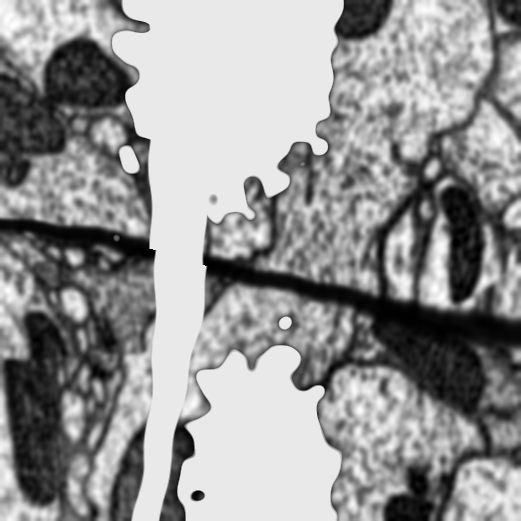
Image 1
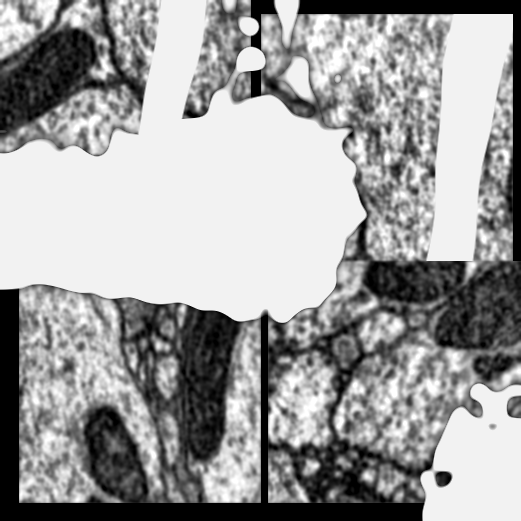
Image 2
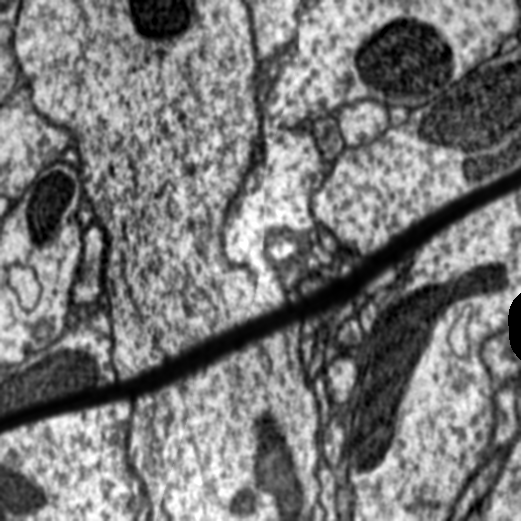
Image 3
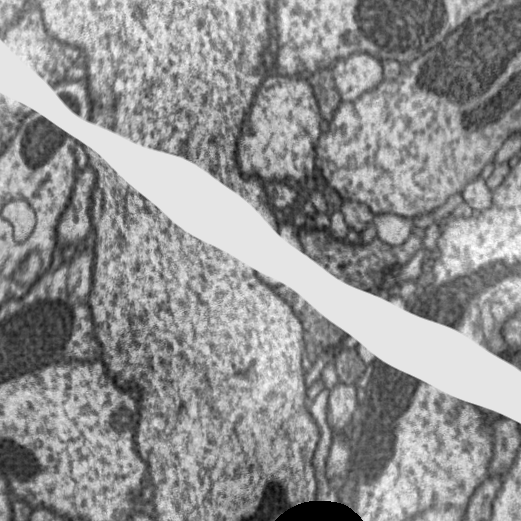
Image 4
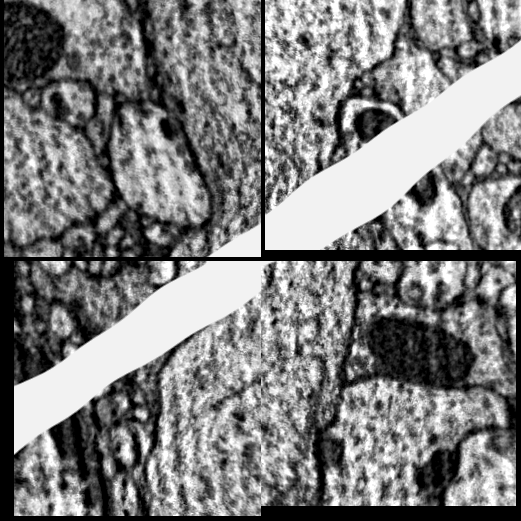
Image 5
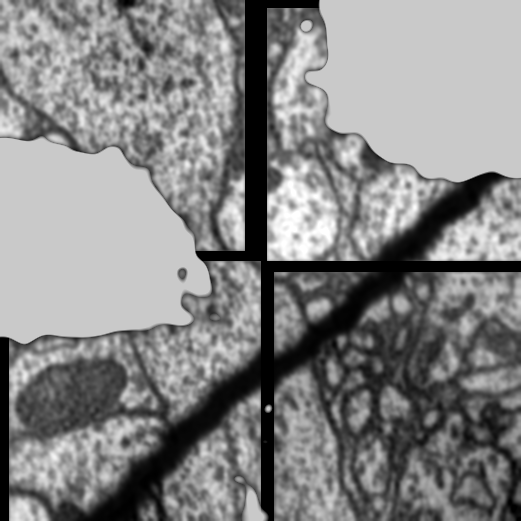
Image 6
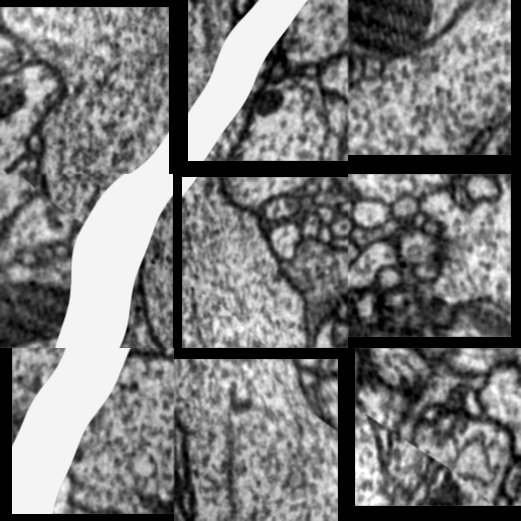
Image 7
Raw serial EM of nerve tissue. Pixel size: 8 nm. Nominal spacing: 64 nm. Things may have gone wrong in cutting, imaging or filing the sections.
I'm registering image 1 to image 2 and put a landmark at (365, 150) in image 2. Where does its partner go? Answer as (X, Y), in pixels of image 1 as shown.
(381, 180)

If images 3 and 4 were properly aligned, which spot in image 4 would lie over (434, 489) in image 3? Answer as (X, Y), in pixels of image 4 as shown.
(441, 496)

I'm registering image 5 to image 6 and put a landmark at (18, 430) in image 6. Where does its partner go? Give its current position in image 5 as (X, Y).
(476, 376)

